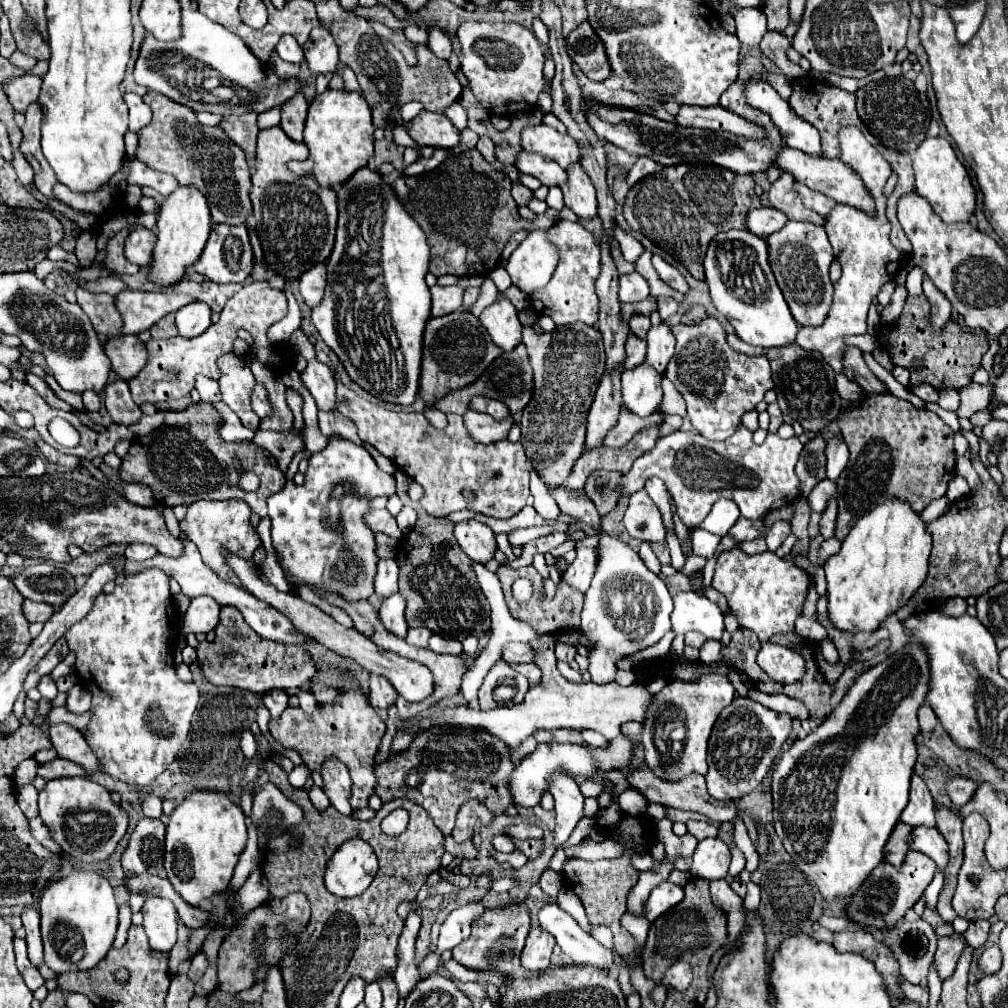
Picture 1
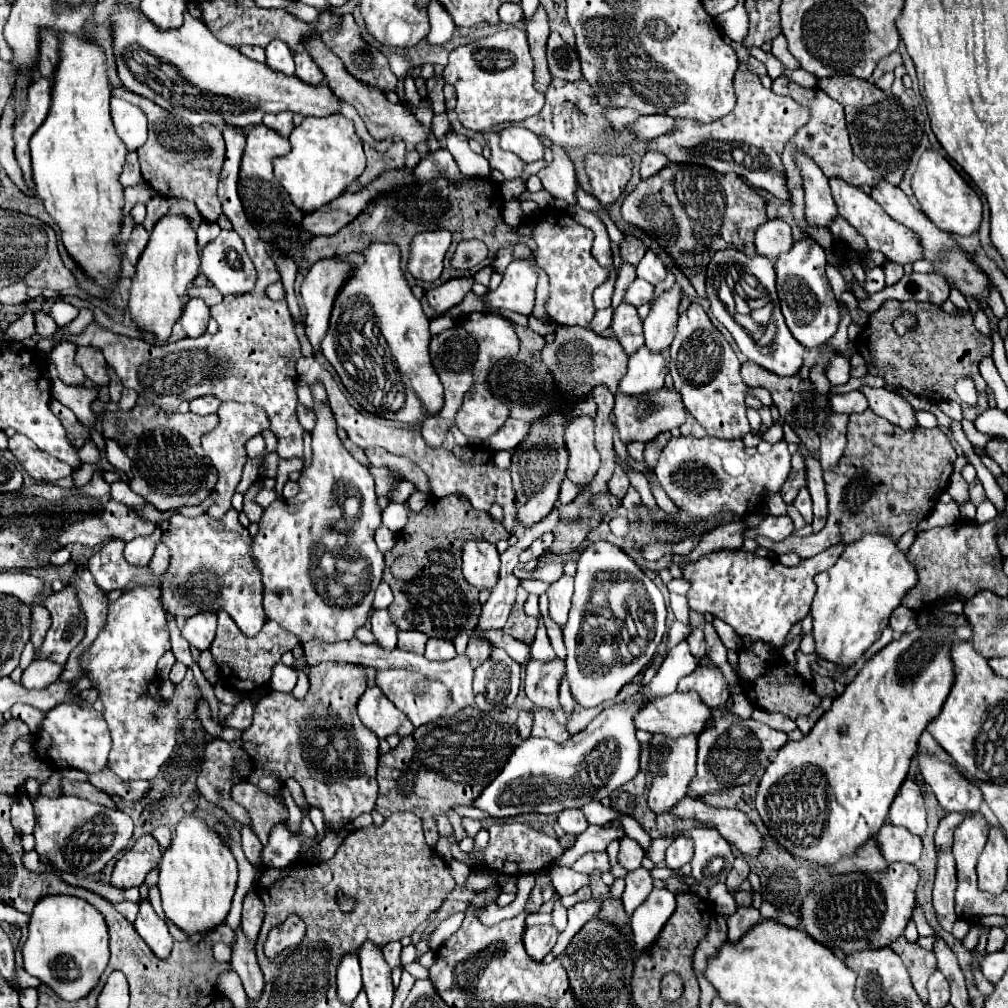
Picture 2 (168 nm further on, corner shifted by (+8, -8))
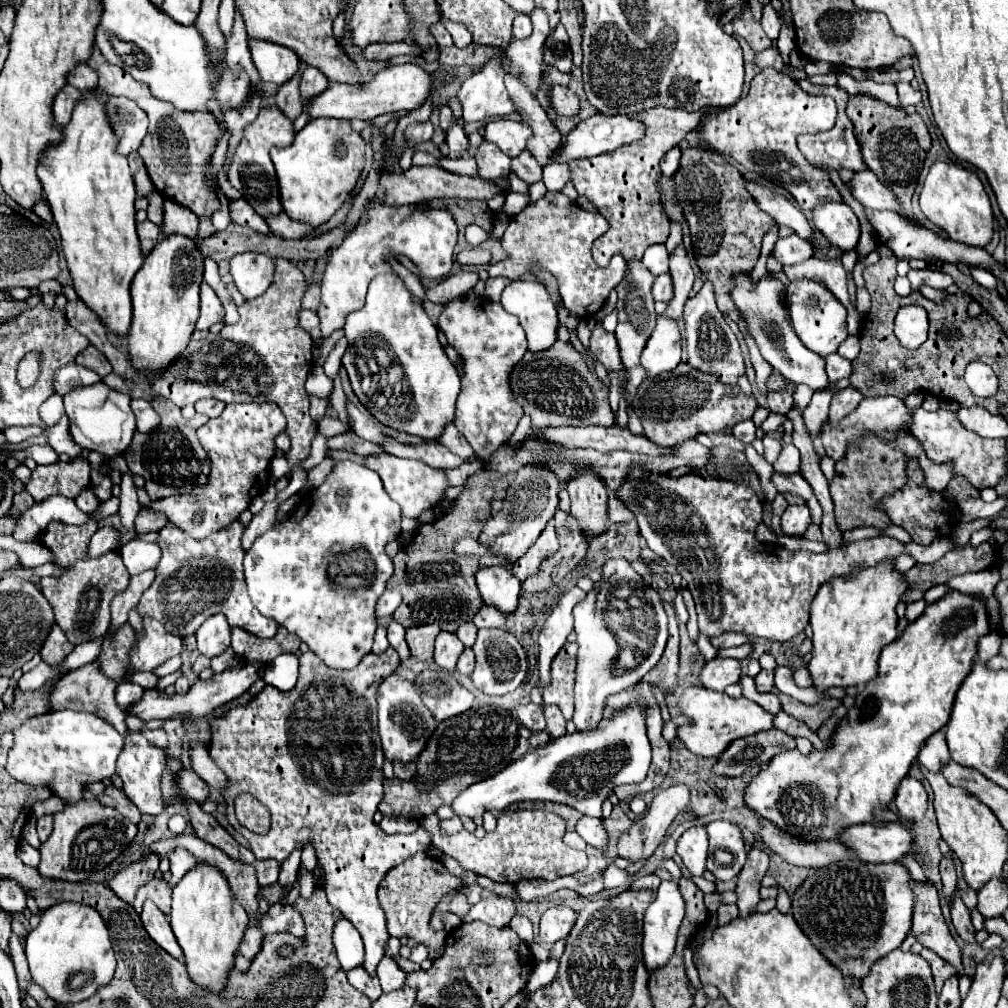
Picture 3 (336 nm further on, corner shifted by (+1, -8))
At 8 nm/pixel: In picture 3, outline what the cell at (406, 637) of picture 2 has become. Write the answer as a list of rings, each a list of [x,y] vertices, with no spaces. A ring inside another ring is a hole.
[[[438,624],[406,628],[406,642],[410,646],[412,656],[418,660],[430,660],[434,650],[434,638],[438,636],[438,632],[440,632]]]

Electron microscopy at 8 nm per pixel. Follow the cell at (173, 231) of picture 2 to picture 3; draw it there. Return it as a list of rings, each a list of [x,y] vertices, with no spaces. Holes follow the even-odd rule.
[[[170,234],[164,236],[156,248],[146,256],[144,266],[138,270],[138,274],[132,280],[132,326],[128,332],[128,354],[130,354],[130,364],[138,372],[146,374],[158,374],[158,370],[166,370],[182,350],[186,350],[192,332],[196,330],[196,320],[198,320],[198,290],[202,282],[202,266],[204,258],[200,250],[196,248],[196,242],[192,238],[180,236],[180,234]]]

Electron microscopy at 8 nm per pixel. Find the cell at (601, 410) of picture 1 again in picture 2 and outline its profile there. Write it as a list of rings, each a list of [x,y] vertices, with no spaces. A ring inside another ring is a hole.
[[[591,416],[575,418],[565,432],[565,444],[569,448],[569,468],[567,478],[583,484],[591,482],[599,468],[599,452],[593,438],[595,422]]]

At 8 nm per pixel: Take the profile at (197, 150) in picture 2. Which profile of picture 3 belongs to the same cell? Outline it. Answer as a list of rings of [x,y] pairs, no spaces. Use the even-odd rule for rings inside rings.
[[[96,46],[86,64],[96,70],[102,92],[126,96],[134,100],[148,114],[150,128],[146,138],[142,140],[142,146],[138,148],[138,154],[142,156],[156,190],[164,198],[174,200],[180,206],[186,206],[196,216],[212,216],[220,208],[220,200],[216,198],[214,192],[210,192],[204,186],[202,170],[210,154],[214,154],[218,140],[224,136],[224,128],[216,122],[216,118],[210,112],[200,112],[200,110],[196,110],[194,114],[186,114],[186,110],[174,110],[170,102],[154,98],[148,86],[142,86],[142,82],[130,78],[130,74],[126,74],[126,70],[122,70],[120,66],[106,62],[106,58],[102,58],[102,52]]]

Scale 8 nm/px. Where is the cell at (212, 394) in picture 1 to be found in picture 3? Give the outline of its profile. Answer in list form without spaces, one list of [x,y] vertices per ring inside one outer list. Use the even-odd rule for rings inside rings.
[[[204,398],[204,400],[198,400],[198,402],[196,402],[196,412],[214,418],[214,416],[220,416],[220,414],[222,414],[224,406],[226,406],[226,404],[220,402],[220,400],[216,400],[216,398]]]

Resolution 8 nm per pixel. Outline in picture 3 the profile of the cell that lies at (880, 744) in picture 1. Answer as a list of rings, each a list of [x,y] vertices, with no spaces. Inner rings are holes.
[[[950,590],[938,602],[928,604],[924,614],[910,622],[906,630],[882,650],[878,678],[868,682],[864,692],[856,696],[854,708],[848,710],[848,716],[834,732],[832,746],[820,752],[810,752],[808,756],[800,754],[798,750],[780,752],[746,786],[744,804],[748,808],[756,808],[756,812],[774,826],[804,840],[836,838],[840,828],[872,822],[874,808],[884,808],[890,804],[898,784],[902,778],[906,778],[928,736],[946,726],[954,704],[954,694],[958,692],[962,678],[966,678],[970,672],[970,666],[974,666],[978,638],[986,634],[990,634],[990,622],[986,602],[982,598]]]

